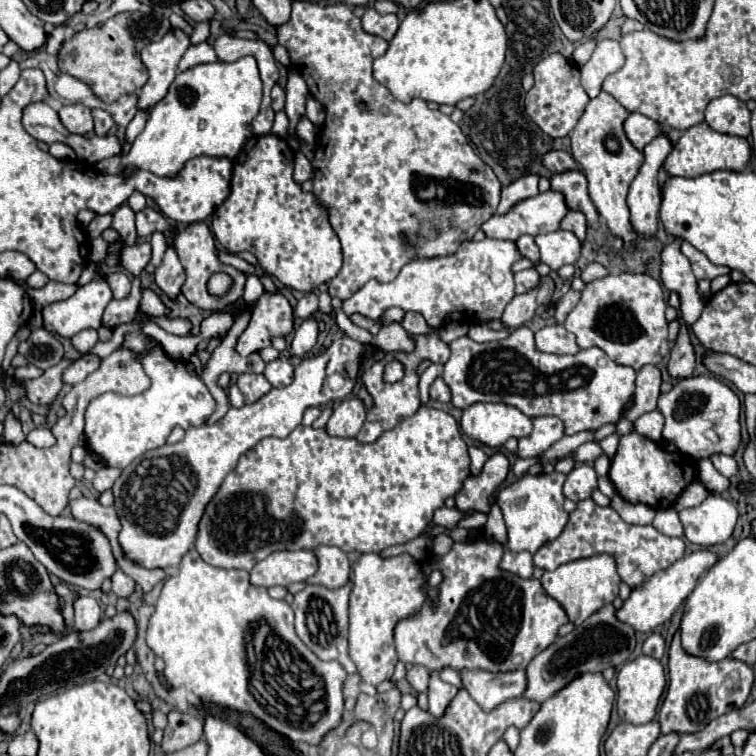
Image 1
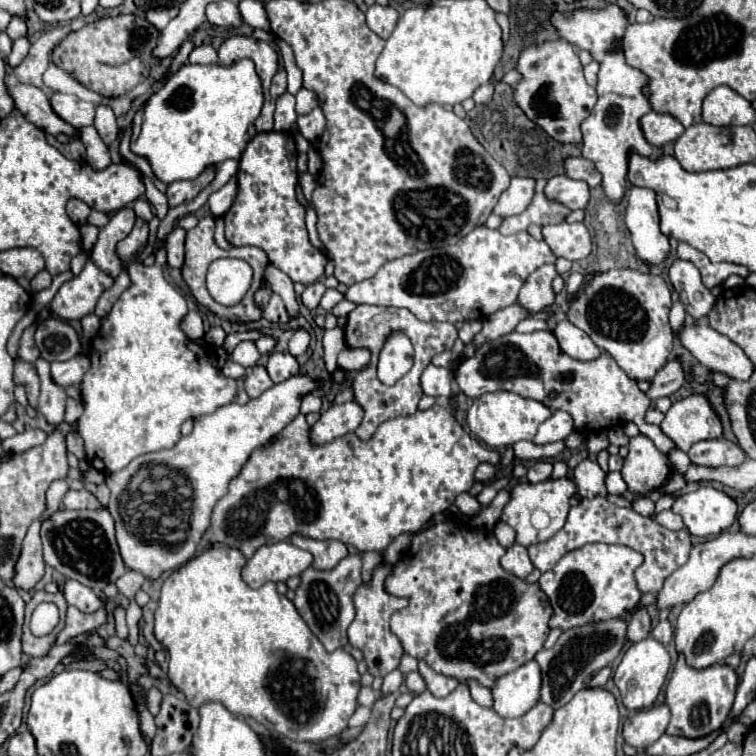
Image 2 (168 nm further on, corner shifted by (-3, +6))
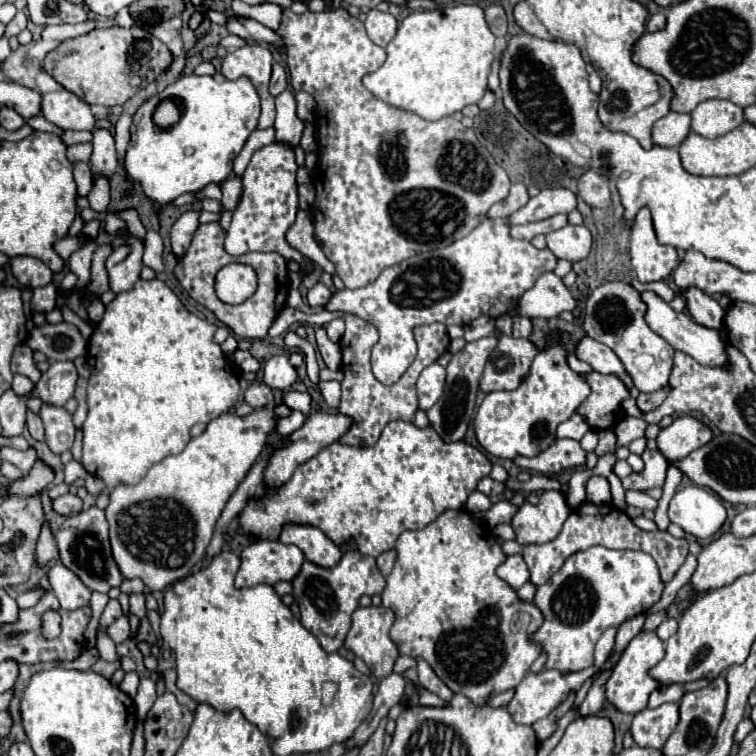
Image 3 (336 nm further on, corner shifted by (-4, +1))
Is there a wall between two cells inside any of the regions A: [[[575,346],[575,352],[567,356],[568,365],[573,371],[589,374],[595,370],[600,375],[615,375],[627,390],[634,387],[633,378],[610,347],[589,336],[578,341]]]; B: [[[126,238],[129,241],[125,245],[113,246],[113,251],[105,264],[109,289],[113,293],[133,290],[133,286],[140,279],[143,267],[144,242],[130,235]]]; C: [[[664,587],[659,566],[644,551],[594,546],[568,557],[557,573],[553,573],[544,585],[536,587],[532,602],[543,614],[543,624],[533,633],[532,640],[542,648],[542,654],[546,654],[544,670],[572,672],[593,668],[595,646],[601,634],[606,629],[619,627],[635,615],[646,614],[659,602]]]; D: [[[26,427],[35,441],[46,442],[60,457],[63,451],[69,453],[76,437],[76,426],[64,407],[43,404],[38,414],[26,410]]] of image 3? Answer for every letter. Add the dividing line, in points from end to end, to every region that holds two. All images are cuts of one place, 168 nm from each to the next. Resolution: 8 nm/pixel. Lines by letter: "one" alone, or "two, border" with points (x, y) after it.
A: two, border (575, 351), (575, 354), (593, 369)
B: one
C: one
D: two, border (38, 413), (43, 425), (45, 441)

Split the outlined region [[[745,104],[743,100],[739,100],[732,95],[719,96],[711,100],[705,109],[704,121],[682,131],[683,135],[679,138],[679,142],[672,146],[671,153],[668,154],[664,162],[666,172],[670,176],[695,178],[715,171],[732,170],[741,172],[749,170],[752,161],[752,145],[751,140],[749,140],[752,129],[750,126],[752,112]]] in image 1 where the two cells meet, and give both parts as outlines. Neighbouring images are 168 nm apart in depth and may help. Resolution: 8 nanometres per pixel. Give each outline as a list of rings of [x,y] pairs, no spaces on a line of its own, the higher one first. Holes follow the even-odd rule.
[[[719,96],[709,102],[704,112],[704,121],[716,132],[749,139],[752,112],[745,104],[736,96]]]
[[[705,121],[682,131],[682,133],[683,135],[679,138],[679,142],[672,146],[671,153],[668,154],[664,162],[664,168],[670,176],[695,178],[715,171],[732,170],[741,172],[751,168],[751,140],[741,136],[716,132]]]

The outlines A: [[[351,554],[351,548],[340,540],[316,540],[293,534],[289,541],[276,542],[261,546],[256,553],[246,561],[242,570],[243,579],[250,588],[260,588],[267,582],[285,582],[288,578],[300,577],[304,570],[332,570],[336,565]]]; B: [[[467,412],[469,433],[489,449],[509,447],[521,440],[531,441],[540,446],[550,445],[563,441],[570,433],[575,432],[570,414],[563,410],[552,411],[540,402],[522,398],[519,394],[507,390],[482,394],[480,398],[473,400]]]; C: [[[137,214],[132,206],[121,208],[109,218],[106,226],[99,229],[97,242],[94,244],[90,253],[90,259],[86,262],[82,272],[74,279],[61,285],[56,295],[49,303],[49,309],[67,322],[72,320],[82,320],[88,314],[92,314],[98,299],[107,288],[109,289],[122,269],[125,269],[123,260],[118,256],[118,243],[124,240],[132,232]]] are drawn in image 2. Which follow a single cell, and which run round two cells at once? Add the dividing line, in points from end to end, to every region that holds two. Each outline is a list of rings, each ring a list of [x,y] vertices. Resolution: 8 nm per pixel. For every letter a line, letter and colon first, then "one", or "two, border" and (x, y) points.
A: two, border (289, 541), (305, 549), (311, 555), (313, 558), (311, 567)
B: two, border (553, 411), (537, 428), (531, 441)
C: two, border (89, 260), (93, 261), (114, 279)

